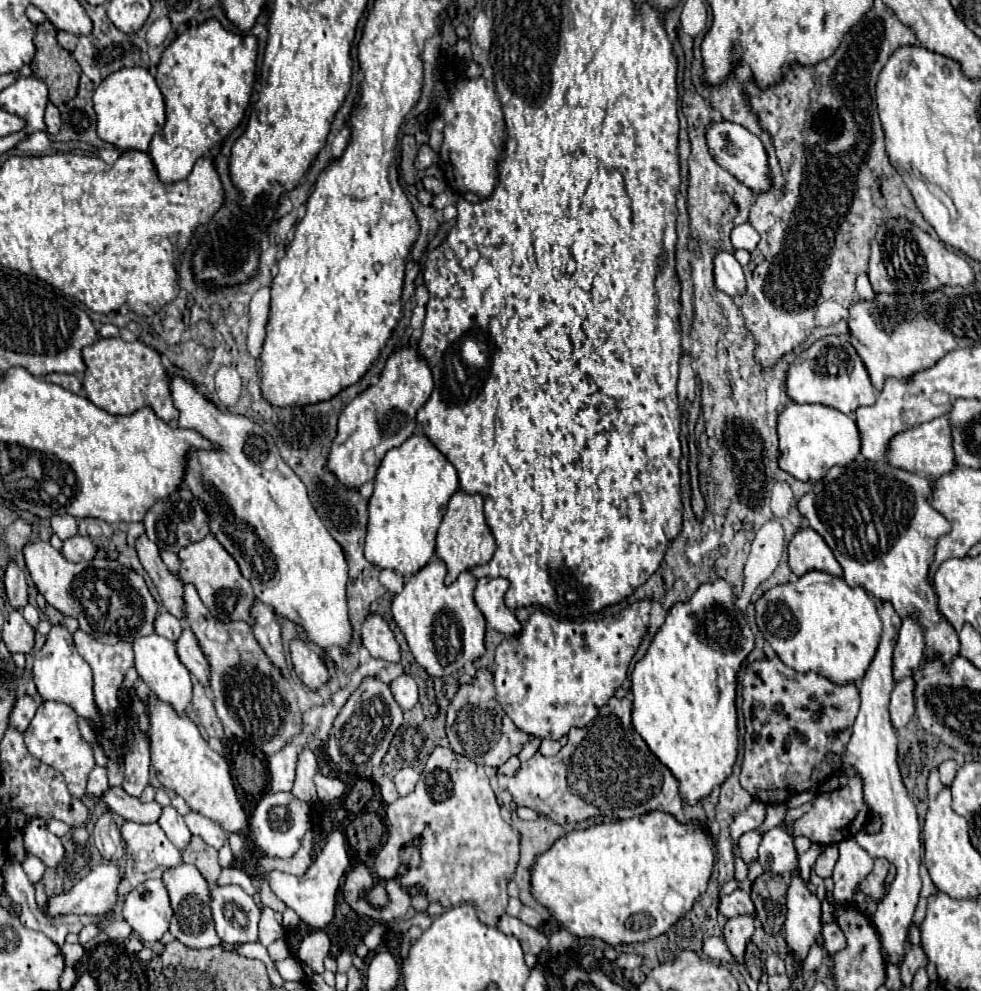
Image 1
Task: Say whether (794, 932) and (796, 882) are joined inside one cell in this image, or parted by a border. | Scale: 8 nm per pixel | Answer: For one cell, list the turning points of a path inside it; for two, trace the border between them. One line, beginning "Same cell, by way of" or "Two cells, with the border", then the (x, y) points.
Same cell, by way of (795, 907)

